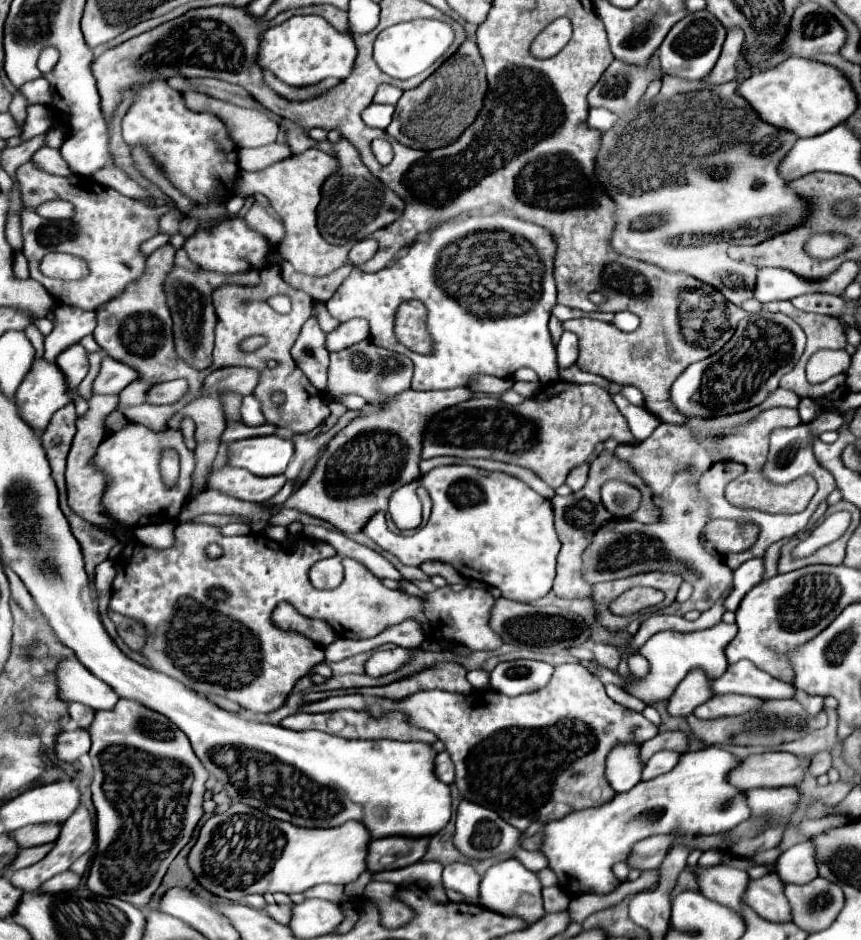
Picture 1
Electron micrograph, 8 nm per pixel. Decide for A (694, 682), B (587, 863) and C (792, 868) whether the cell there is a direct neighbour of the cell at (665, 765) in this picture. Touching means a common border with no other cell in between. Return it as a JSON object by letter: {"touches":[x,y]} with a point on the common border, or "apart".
{"A":"apart","B":{"touches":[673,767]},"C":"apart"}

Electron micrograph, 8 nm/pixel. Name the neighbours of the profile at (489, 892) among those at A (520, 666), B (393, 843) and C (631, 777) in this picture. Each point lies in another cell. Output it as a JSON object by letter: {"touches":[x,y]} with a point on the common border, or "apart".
{"A":"apart","B":"apart","C":"apart"}

